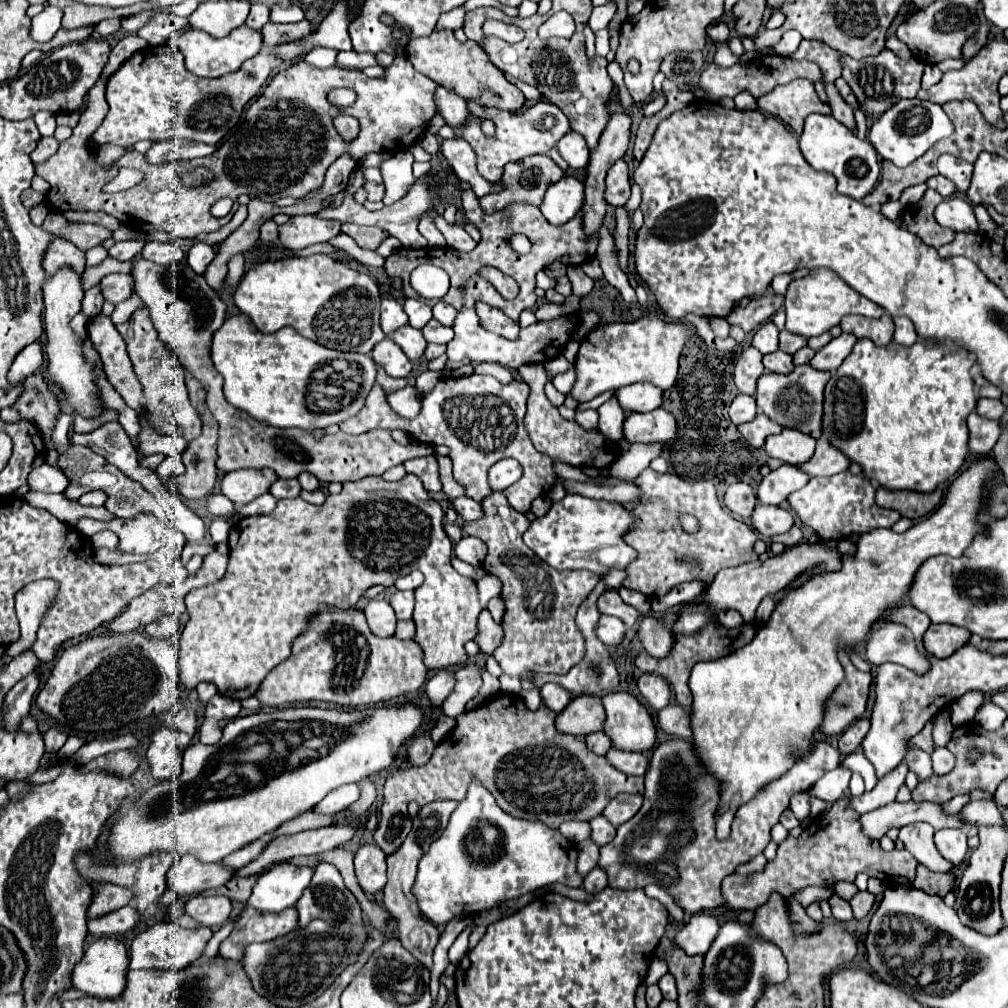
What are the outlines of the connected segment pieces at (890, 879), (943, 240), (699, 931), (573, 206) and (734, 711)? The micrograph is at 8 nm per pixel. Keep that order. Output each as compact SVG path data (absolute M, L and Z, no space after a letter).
M843 794L843 798L831 806L831 814L815 818L799 838L787 836L787 840L779 844L777 856L767 862L763 872L753 872L751 876L727 876L723 880L723 896L727 898L727 906L733 910L755 910L763 906L773 892L789 898L807 886L833 886L839 880L853 882L859 872L881 878L889 886L911 884L911 880L915 880L917 860L907 850L883 852L879 840L863 834L859 814L851 808L849 800L849 794Z
M929 188L919 202L915 202L909 208L903 210L903 216L899 220L901 222L901 228L913 232L927 246L933 246L933 248L939 248L939 246L951 242L951 238L955 236L955 232L939 226L935 222L935 218L933 218L935 206L942 201L943 196L937 190L931 190Z
M697 912L673 938L673 946L681 948L689 956L705 954L713 944L717 932L719 932L719 922L715 920L715 916L707 912Z
M563 176L559 182L551 184L545 192L543 204L539 206L545 220L553 226L569 222L583 206L583 190L583 182L579 182L575 176Z
M983 458L979 462L975 462L973 466L969 466L969 470L965 470L947 490L945 494L945 500L943 504L937 508L937 512L933 512L929 518L923 518L919 520L913 528L909 528L907 532L903 534L897 534L893 530L887 530L887 528L877 528L869 534L863 534L859 536L857 540L857 554L855 556L843 556L843 568L839 572L823 572L823 574L817 574L813 576L807 584L803 584L801 588L795 588L795 590L789 590L785 594L785 598L775 606L771 618L761 626L761 630L757 632L757 636L753 638L753 642L749 642L747 646L735 650L735 654L729 654L729 656L723 656L723 658L717 658L717 660L709 660L709 662L699 662L693 672L691 672L691 678L689 678L689 688L693 692L693 712L691 712L691 728L693 728L693 744L695 744L695 752L699 754L701 762L707 766L707 770L711 770L711 774L715 774L715 778L721 780L721 804L719 804L719 810L717 810L717 838L719 840L725 840L729 836L729 828L731 828L731 822L733 822L733 816L737 812L737 808L745 802L749 802L761 786L765 786L767 782L783 776L787 772L787 768L791 768L793 764L793 756L797 754L805 754L809 748L811 748L811 734L817 730L819 722L823 720L823 702L829 698L829 694L833 694L835 686L843 680L843 674L841 672L841 664L837 660L837 648L841 646L855 646L857 642L863 642L867 638L867 634L871 632L871 626L883 618L883 614L891 608L891 606L897 606L897 602L903 600L903 596L909 592L909 586L913 582L913 576L917 572L917 566L921 566L927 558L931 556L937 556L937 554L949 554L953 558L961 556L963 550L971 544L971 538L983 530L981 524L975 522L979 510L981 510L981 488L985 484L985 480L993 478L995 474L999 472L999 466L993 458Z

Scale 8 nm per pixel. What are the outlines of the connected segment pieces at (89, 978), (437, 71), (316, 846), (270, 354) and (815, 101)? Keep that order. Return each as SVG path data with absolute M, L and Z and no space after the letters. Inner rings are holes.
M99 938L95 940L83 954L85 958L75 966L73 970L73 988L87 992L91 996L99 996L103 1000L119 996L125 986L127 986L127 968L129 968L129 956L127 956L127 948L123 946L123 942L119 942L117 938Z
M433 30L429 36L423 38L411 38L405 46L405 56L413 64L413 68L439 86L453 88L457 94L461 94L465 100L475 98L477 102L483 102L483 106L499 106L501 110L519 110L525 106L527 98L521 90L517 90L499 68L491 66L487 54L475 46L475 42L457 42L451 30Z
M343 824L343 826L305 830L293 836L279 836L267 844L263 854L255 862L241 868L237 876L253 876L271 864L287 862L295 856L317 856L337 846L345 846L355 836L355 832L357 832L355 824Z
M245 314L229 316L225 324L215 332L211 358L213 358L215 370L225 380L223 388L225 388L227 402L239 410L245 410L259 422L269 422L271 426L279 426L279 428L301 428L301 430L313 432L319 428L327 428L331 424L339 424L363 408L365 396L369 394L375 382L375 362L371 360L369 354L351 354L351 352L345 354L339 350L325 348L301 336L293 328L283 328L273 334L263 334L255 328L253 320ZM333 358L345 358L361 366L363 370L361 390L355 396L355 400L343 406L341 410L315 414L305 404L309 378L323 362L329 362ZM371 368L373 372L369 372Z
M797 78L785 86L777 86L771 94L759 98L757 104L761 112L773 114L789 124L797 136L803 132L803 120L807 114L831 114L831 108L819 100L813 82L803 78Z

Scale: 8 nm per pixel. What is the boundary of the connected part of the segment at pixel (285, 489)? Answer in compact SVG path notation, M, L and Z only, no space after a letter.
M291 478L291 480L275 480L269 488L269 492L275 496L275 498L297 498L299 492L301 492L301 486L299 486L299 480L297 478Z

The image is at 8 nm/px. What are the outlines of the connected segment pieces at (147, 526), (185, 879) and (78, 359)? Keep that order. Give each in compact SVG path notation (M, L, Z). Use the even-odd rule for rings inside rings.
M147 512L137 514L135 518L113 518L107 522L107 528L119 536L119 550L131 554L149 554L163 546L165 528L163 524Z
M181 856L179 864L175 864L169 872L169 884L177 896L187 896L195 892L203 892L209 888L219 888L235 876L235 868L223 866L221 862L207 864L197 856Z
M59 270L59 274L49 276L47 286L43 286L43 300L45 300L45 346L43 352L47 356L47 366L45 366L45 376L51 380L55 386L59 386L71 408L83 416L83 418L97 418L101 416L107 406L101 396L101 388L97 386L97 374L95 374L95 364L89 362L83 354L83 344L87 338L79 338L73 328L69 328L71 318L81 310L81 300L83 300L83 288L81 288L81 276L71 274L71 270Z

